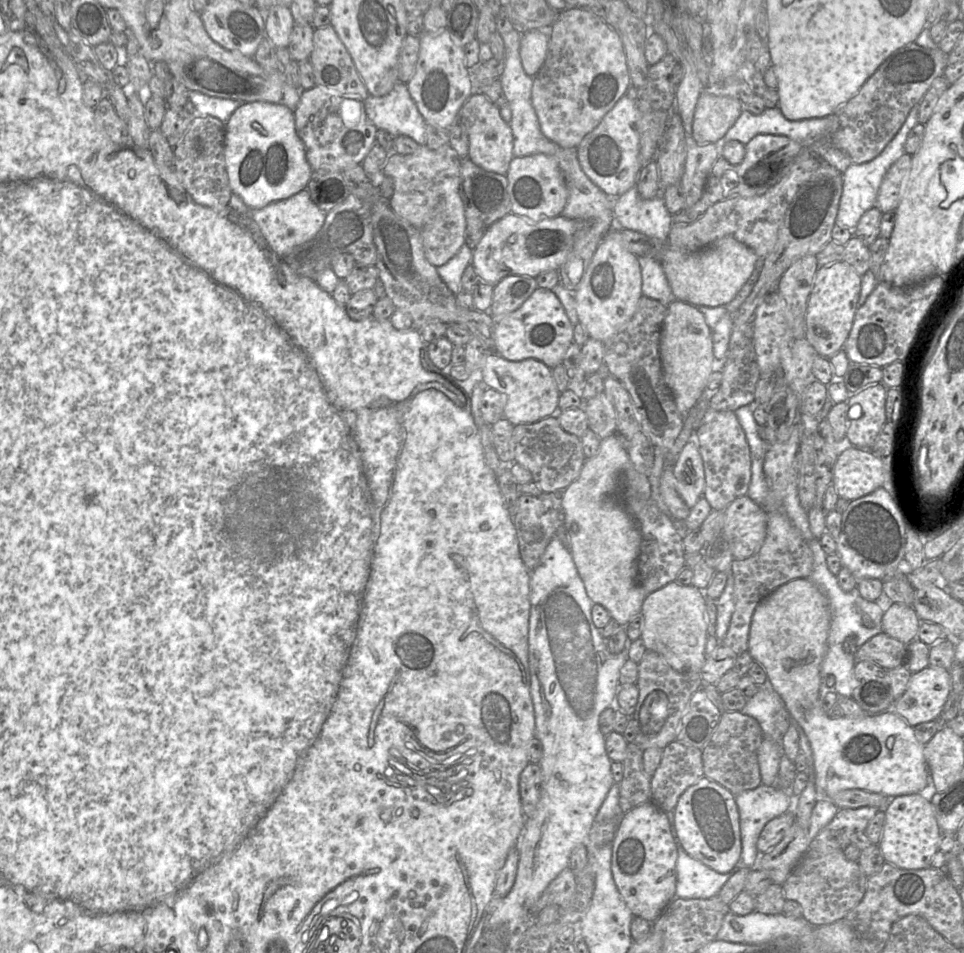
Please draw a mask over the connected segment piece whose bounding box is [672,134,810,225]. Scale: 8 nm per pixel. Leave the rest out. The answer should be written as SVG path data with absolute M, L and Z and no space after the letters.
M756 135L745 145L745 156L740 164L732 165L721 156L717 159L707 178L701 198L692 207L672 215L672 224L694 223L709 207L728 198L749 198L766 193L785 176L802 152L810 152L808 144L783 135Z

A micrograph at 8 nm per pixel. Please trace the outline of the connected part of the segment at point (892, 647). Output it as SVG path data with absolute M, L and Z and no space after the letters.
M881 632L860 646L855 662L870 661L890 670L906 662L907 645Z

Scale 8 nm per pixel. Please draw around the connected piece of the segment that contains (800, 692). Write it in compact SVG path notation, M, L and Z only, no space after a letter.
M809 579L791 580L763 598L756 606L749 631L748 652L763 666L768 682L780 695L794 723L805 732L813 754L818 798L832 797L847 789L861 789L889 799L920 793L930 782L924 756L924 745L915 737L914 729L893 710L867 714L863 718L830 718L820 706L820 666L827 650L831 612L827 597Z

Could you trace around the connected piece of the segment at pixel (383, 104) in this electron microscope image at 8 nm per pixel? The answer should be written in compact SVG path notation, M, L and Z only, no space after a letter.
M396 83L393 89L384 96L369 94L364 99L364 108L369 120L377 129L386 130L393 136L406 135L419 145L426 144L426 121L411 98L406 83Z

